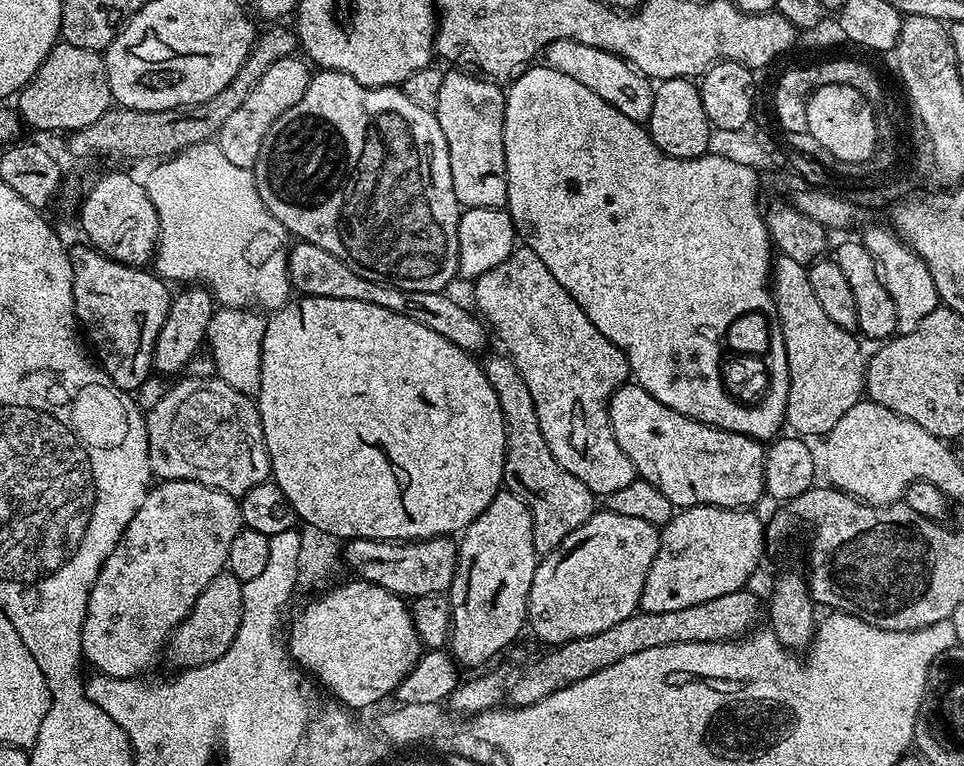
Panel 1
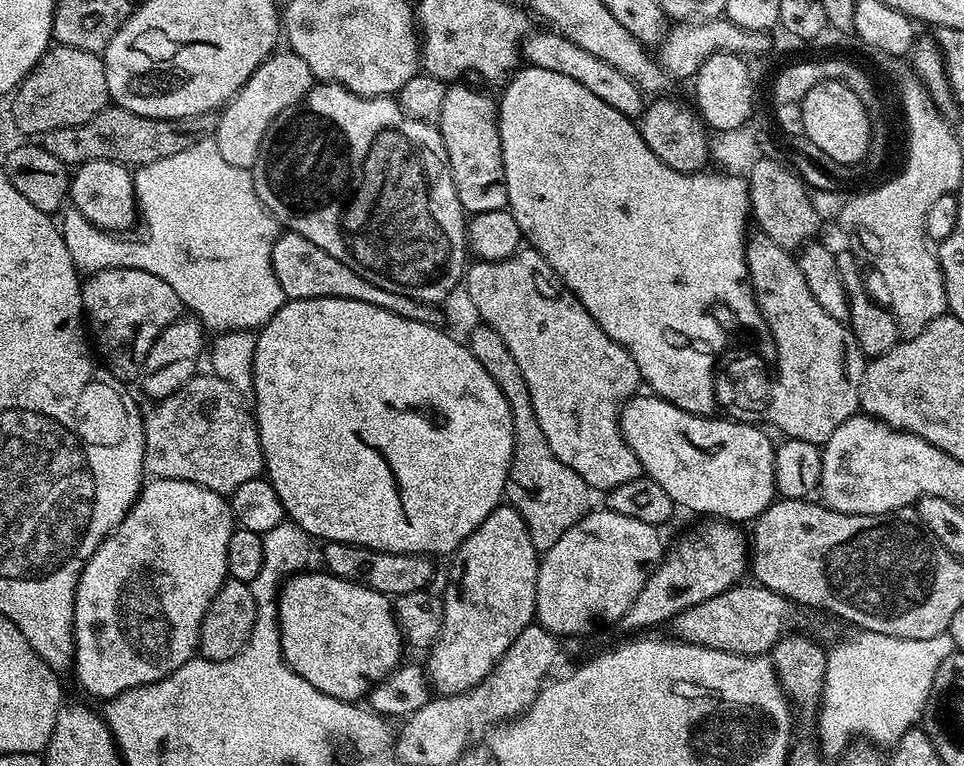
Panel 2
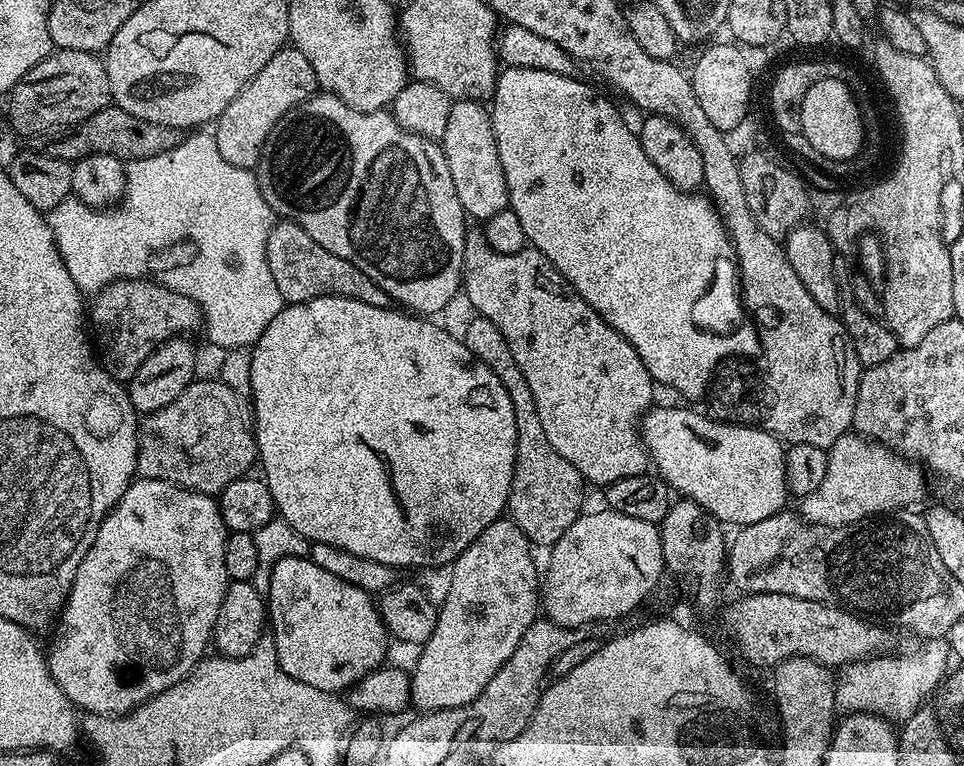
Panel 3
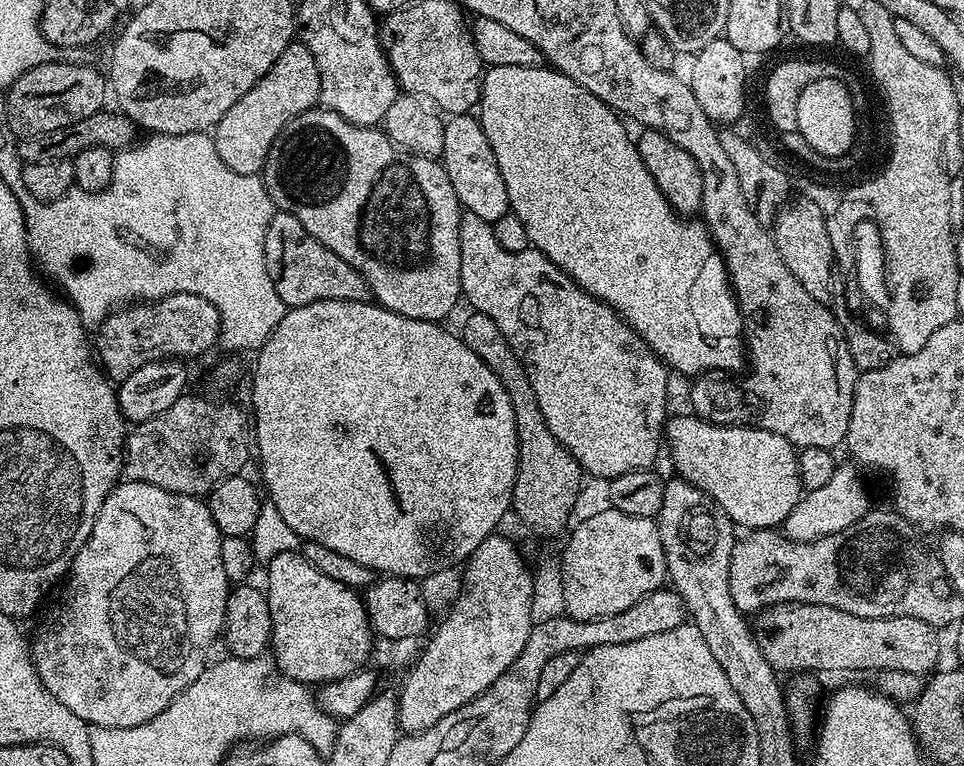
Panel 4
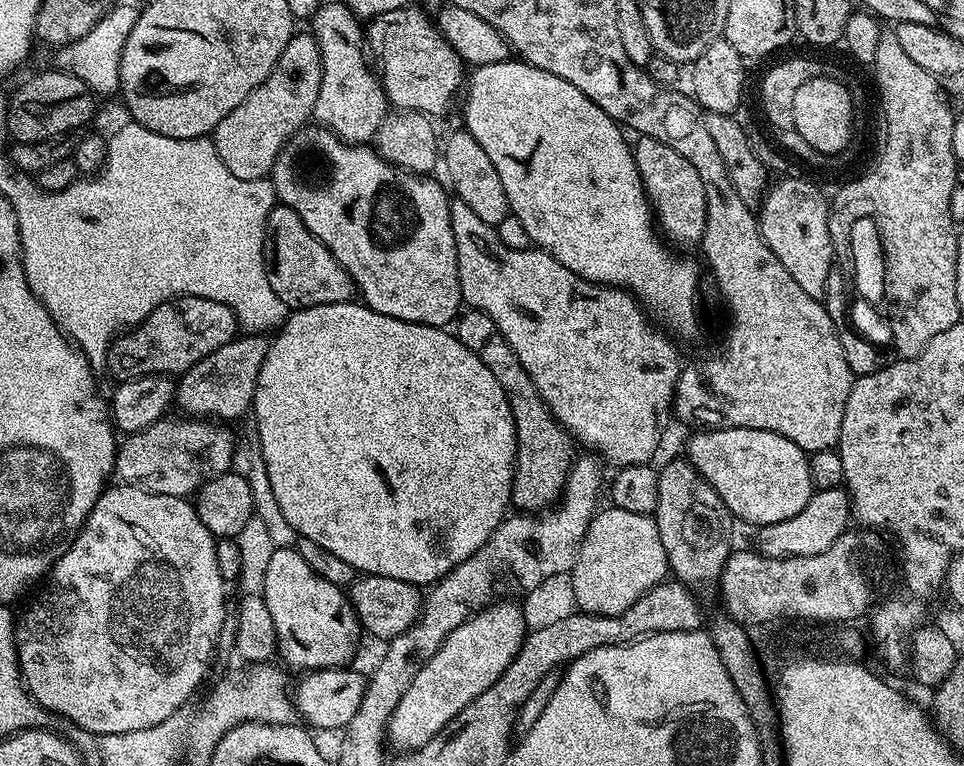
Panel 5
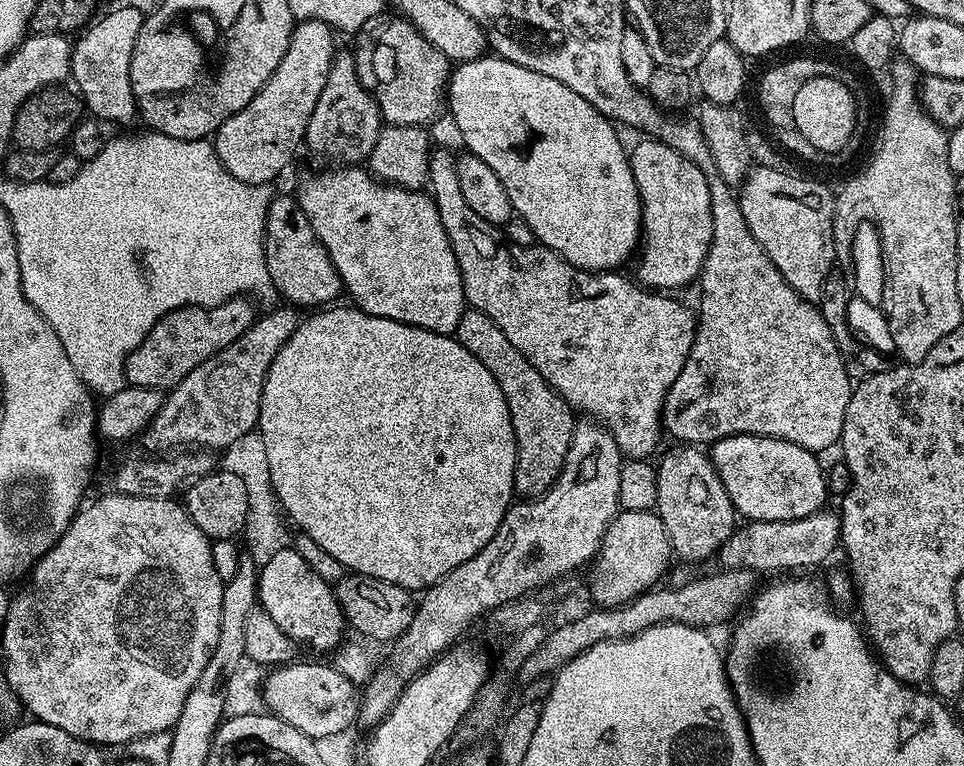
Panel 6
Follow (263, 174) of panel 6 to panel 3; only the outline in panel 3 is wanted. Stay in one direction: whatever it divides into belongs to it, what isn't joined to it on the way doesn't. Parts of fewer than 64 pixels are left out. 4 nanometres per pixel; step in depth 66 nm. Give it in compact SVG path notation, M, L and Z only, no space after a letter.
M291 46L280 48L278 54L274 54L274 58L270 58L270 62L266 62L266 66L262 66L262 70L242 86L242 90L238 90L238 98L234 98L234 102L230 102L230 106L226 106L215 120L214 135L222 158L226 158L230 166L255 169L266 138L276 123L302 101L309 100L317 88L314 66L310 66L306 54Z

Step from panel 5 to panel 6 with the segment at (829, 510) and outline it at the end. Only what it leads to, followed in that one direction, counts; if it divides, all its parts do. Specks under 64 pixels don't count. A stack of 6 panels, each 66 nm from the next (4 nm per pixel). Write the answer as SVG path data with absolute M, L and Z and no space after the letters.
M821 510L810 514L806 518L798 518L797 520L775 520L774 522L766 522L765 520L754 520L745 523L743 526L737 527L736 531L732 533L732 537L727 540L721 547L718 553L718 561L720 560L719 567L727 570L730 568L747 568L749 572L753 574L759 574L759 572L776 572L772 574L780 574L783 568L796 568L792 570L808 570L804 568L816 568L832 551L837 551L838 545L840 544L840 517L835 511L828 512L829 510Z

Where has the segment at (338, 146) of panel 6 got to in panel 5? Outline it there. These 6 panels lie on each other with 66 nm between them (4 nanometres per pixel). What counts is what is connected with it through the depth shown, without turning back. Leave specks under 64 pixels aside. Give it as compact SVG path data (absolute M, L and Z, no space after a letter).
M327 2L310 17L311 35L316 37L318 50L322 54L322 86L318 90L318 102L314 102L312 115L317 125L329 128L341 140L353 144L367 145L375 137L388 116L390 105L384 87L366 55L366 32L357 15L341 2Z

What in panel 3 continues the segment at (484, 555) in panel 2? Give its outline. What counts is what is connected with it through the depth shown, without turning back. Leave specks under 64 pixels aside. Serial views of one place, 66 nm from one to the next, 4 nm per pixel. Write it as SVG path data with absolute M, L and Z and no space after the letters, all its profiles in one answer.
M501 518L495 520L490 526L486 526L486 530L482 530L482 534L478 534L478 538L474 538L474 542L470 542L470 546L466 546L466 550L462 550L459 558L452 561L450 565L452 577L448 580L448 593L444 596L444 604L442 600L436 614L434 634L430 634L428 641L419 649L420 657L416 660L416 669L411 669L410 672L412 677L412 704L415 707L420 707L419 711L421 713L441 712L442 710L466 706L471 700L478 698L478 694L482 694L486 682L490 682L490 678L494 678L494 674L498 674L498 670L502 670L506 658L510 658L510 654L514 654L514 650L518 650L518 642L522 642L522 634L526 634L526 630L530 630L532 623L538 619L538 605L542 600L538 580L536 584L536 560L532 557L532 551L534 551L533 545L526 538L526 534L522 534L520 527L510 518Z

